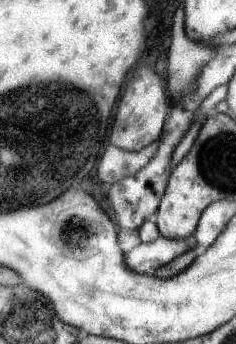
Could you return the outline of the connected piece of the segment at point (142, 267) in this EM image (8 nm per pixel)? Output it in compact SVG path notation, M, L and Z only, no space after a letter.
M164 237L157 238L151 243L140 243L123 253L125 266L133 272L154 275L165 264L170 264L179 254L188 252L191 244L187 239L171 240Z

